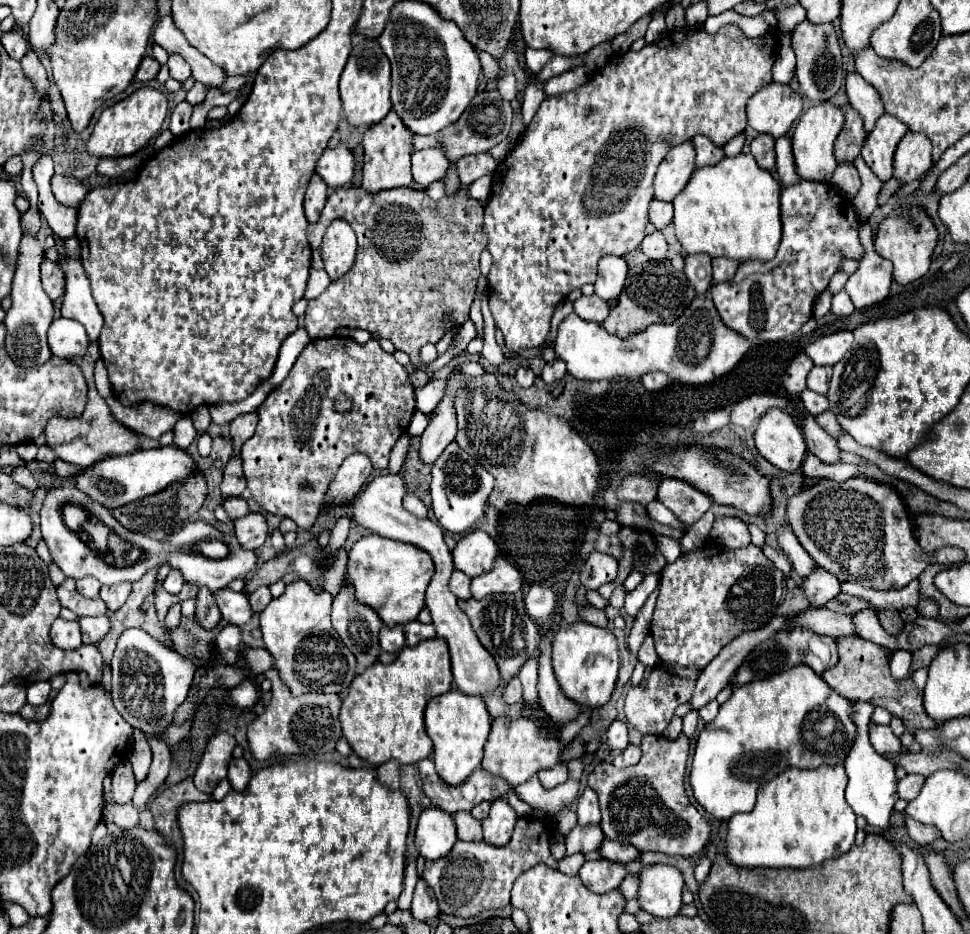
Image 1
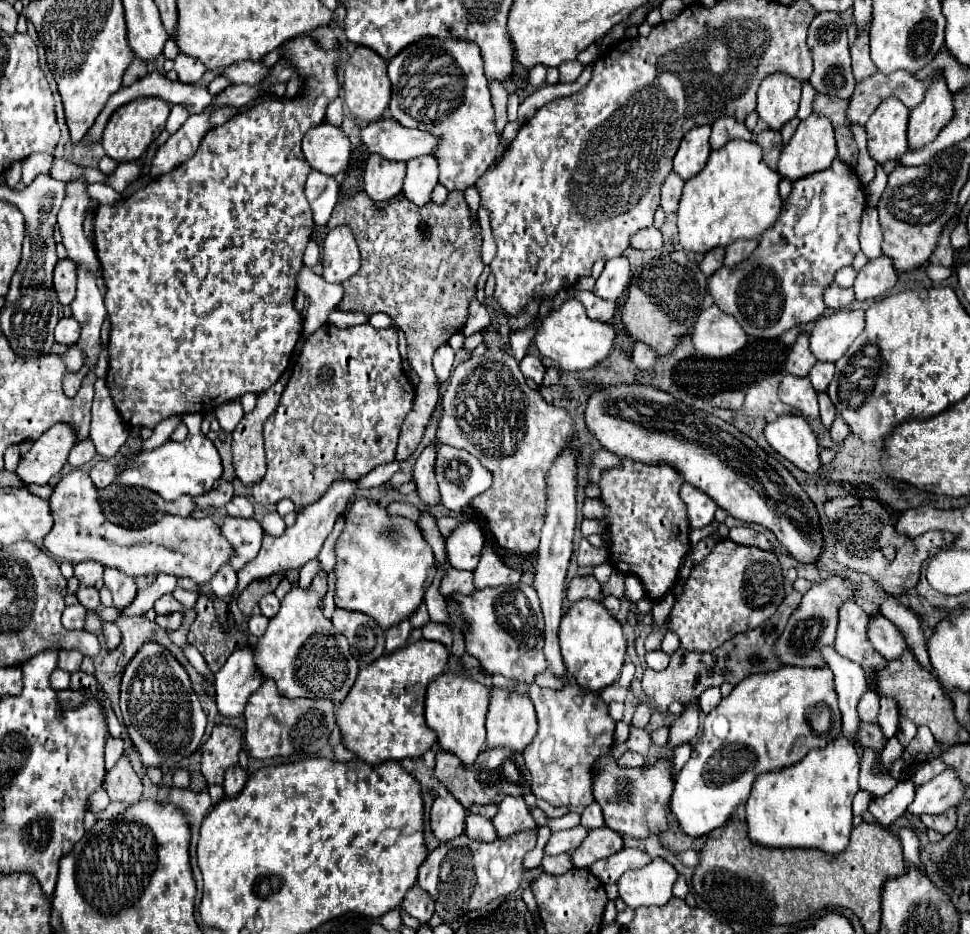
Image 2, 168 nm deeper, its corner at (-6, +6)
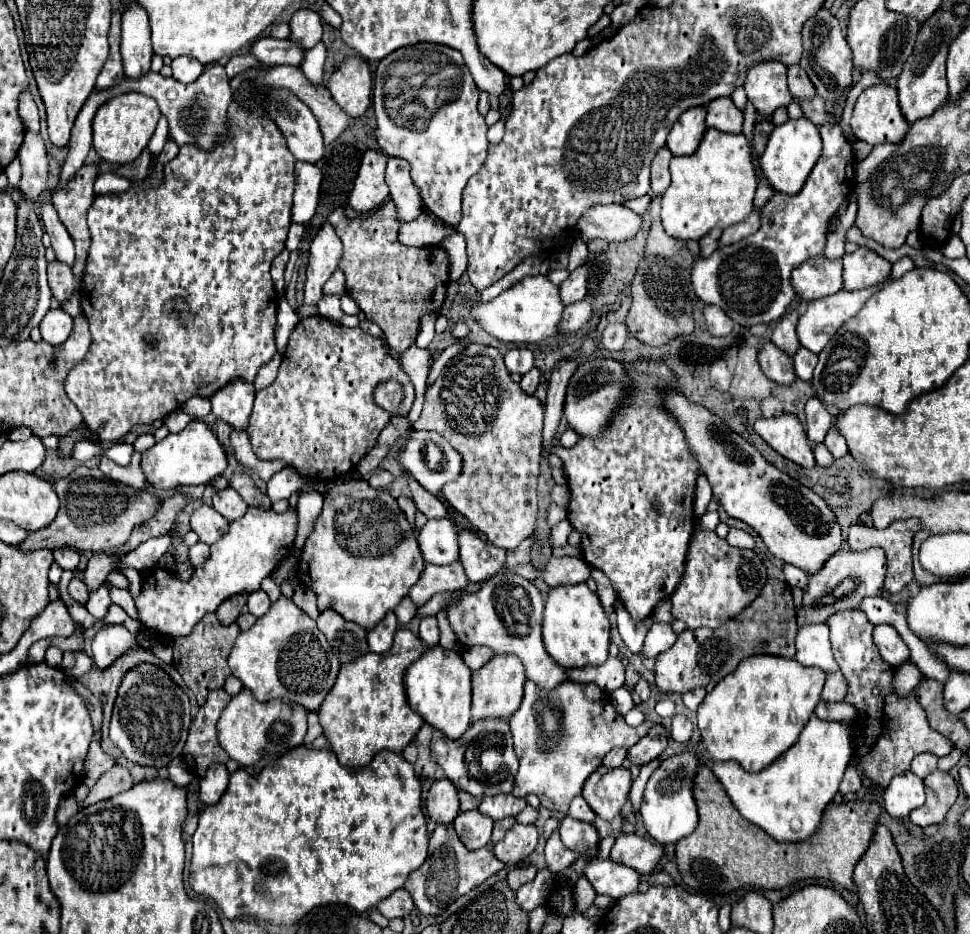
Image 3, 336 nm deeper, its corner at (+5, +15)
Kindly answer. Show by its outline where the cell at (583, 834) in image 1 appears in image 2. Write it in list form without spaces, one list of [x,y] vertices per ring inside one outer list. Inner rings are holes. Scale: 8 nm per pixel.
[[[576,826],[572,830],[552,832],[550,840],[544,846],[544,854],[558,856],[564,852],[570,852],[570,850],[574,850],[574,846],[578,846],[578,842],[582,842],[582,838],[586,838],[586,834],[588,834],[588,830],[584,826]]]

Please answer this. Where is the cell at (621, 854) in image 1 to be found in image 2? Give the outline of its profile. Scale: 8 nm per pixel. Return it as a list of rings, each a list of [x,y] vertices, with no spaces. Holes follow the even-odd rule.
[[[608,826],[590,830],[584,842],[572,850],[570,860],[576,868],[590,868],[594,862],[622,850],[622,836]]]

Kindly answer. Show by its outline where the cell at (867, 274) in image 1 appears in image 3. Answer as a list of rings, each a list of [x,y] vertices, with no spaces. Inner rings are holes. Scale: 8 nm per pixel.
[[[867,247],[843,255],[843,289],[857,291],[881,283],[891,271],[891,263]]]

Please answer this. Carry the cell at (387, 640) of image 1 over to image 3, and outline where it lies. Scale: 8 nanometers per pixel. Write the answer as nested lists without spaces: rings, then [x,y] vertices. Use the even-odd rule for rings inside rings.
[[[393,611],[387,613],[385,619],[379,621],[379,625],[375,625],[375,629],[371,629],[371,631],[367,633],[367,641],[369,641],[371,651],[375,651],[375,653],[385,653],[385,651],[389,651],[391,645],[393,645],[393,635],[395,635],[397,627],[399,627],[399,625],[397,625],[395,613],[393,613]]]

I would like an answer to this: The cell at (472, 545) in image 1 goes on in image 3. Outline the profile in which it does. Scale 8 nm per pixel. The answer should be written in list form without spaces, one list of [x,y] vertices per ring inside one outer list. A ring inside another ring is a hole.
[[[429,519],[417,541],[427,563],[451,565],[459,559],[459,533],[451,519]]]

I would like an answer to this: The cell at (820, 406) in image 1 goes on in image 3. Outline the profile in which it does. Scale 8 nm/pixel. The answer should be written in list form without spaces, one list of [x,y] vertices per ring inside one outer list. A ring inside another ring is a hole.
[[[811,397],[807,401],[805,415],[807,415],[807,437],[809,437],[811,445],[817,445],[827,435],[827,429],[831,425],[831,415],[817,397]]]

